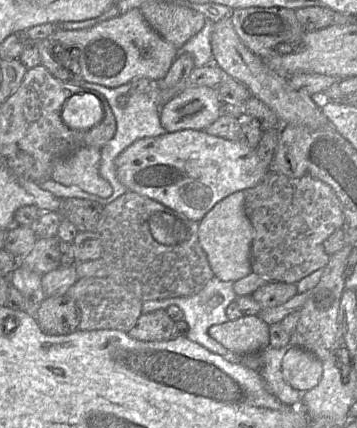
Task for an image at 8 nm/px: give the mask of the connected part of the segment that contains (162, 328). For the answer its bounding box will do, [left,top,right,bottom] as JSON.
[128,309,175,341]

